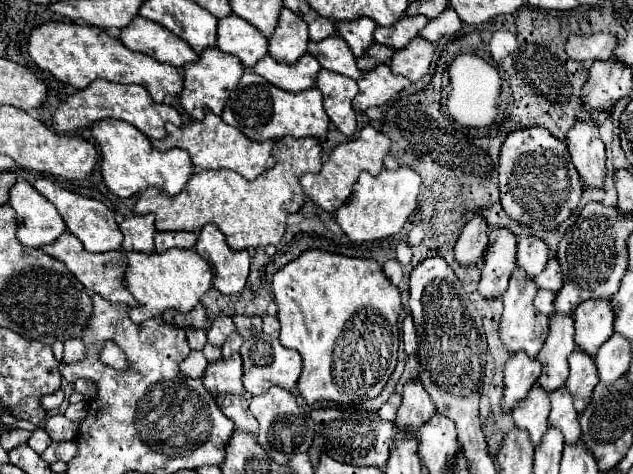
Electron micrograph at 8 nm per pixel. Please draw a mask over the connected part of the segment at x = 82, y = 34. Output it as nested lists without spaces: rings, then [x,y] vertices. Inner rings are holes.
[[[46,23],[34,29],[28,41],[28,53],[36,65],[52,73],[58,81],[74,85],[76,89],[88,87],[96,79],[114,83],[138,83],[144,85],[156,103],[162,103],[166,95],[178,95],[184,89],[180,71],[168,63],[160,63],[150,55],[130,51],[120,39],[110,37],[104,29],[78,25],[78,23]]]

